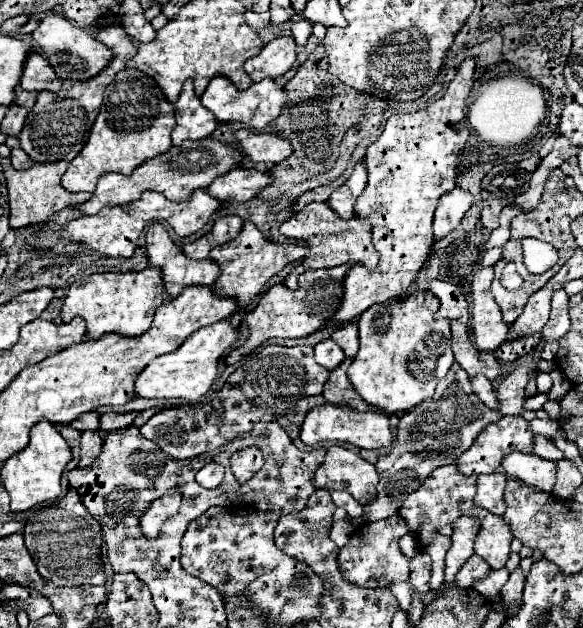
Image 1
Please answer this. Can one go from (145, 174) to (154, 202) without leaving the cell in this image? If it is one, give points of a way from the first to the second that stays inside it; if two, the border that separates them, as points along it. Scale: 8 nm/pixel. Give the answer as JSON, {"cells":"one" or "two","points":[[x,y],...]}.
{"cells":"two","points":[[114,206],[138,200],[145,190],[160,192],[169,200],[173,200],[173,202],[188,200],[193,192]]}

